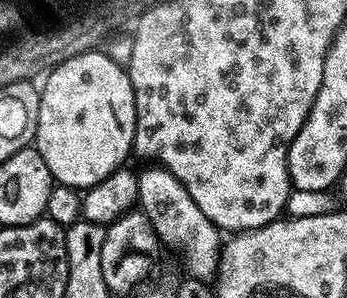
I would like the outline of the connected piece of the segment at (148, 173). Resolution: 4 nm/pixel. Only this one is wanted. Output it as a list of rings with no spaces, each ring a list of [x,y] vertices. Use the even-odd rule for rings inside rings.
[[[146,166],[138,172],[138,202],[137,207],[152,222],[152,230],[156,230],[159,241],[166,244],[172,251],[178,252],[182,264],[186,267],[185,275],[203,282],[209,281],[217,273],[220,253],[224,247],[220,229],[210,221],[192,202],[188,190],[175,178],[167,168],[161,166]]]

